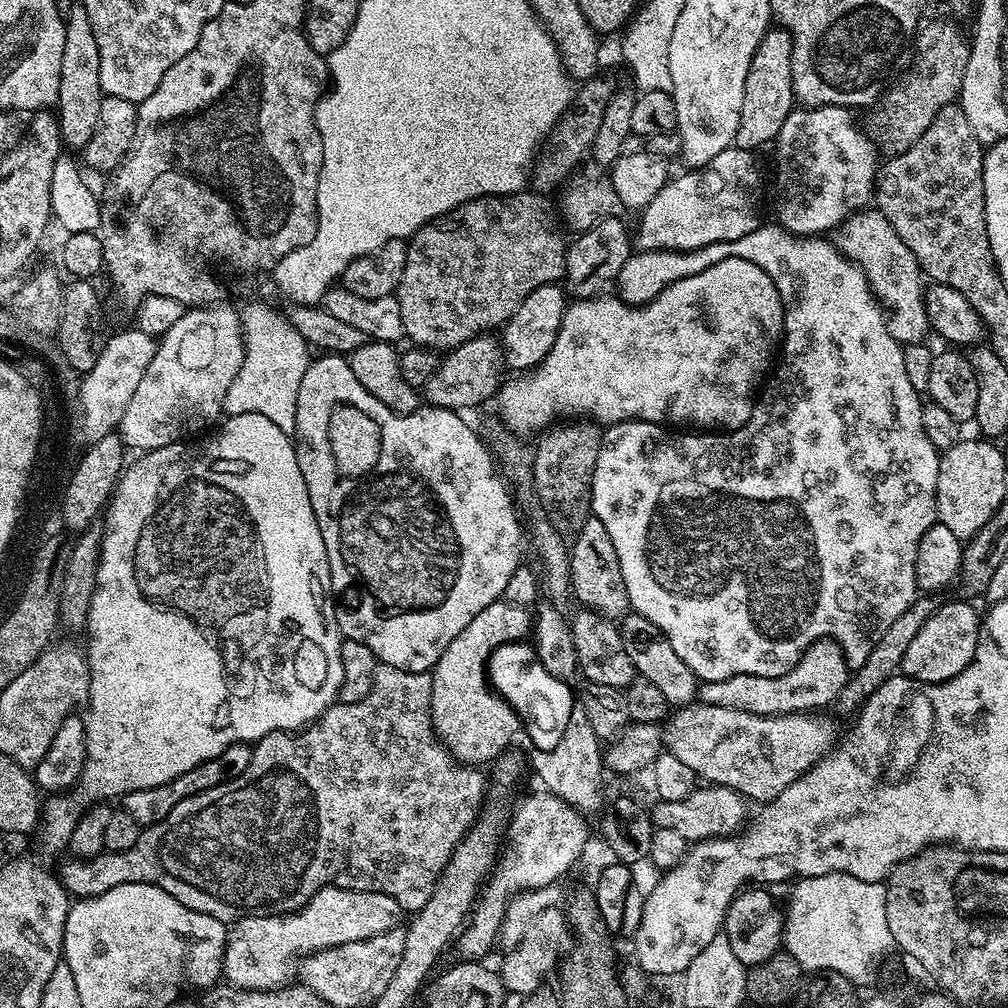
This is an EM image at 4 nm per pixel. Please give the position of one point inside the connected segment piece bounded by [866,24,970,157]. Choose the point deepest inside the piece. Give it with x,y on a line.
899,118

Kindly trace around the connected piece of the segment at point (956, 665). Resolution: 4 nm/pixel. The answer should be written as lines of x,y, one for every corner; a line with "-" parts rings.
955,599
941,603
940,608
926,620
910,642
909,649
903,655
900,670
911,680
923,684
940,684
956,677
973,660
982,618
979,611
976,612
971,605
971,601

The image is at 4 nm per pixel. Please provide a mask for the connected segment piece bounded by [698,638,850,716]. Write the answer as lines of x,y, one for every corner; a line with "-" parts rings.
816,640
802,654
802,658
786,674
778,678
762,678
754,674
738,674
734,678
722,678
718,682
699,685
698,696
703,703
726,706
730,710
746,710
746,714
781,716
791,712
824,710
835,705
846,686
850,669
844,651
832,640

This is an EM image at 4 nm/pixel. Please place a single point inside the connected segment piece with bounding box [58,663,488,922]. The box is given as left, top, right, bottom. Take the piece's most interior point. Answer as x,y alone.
366,797

